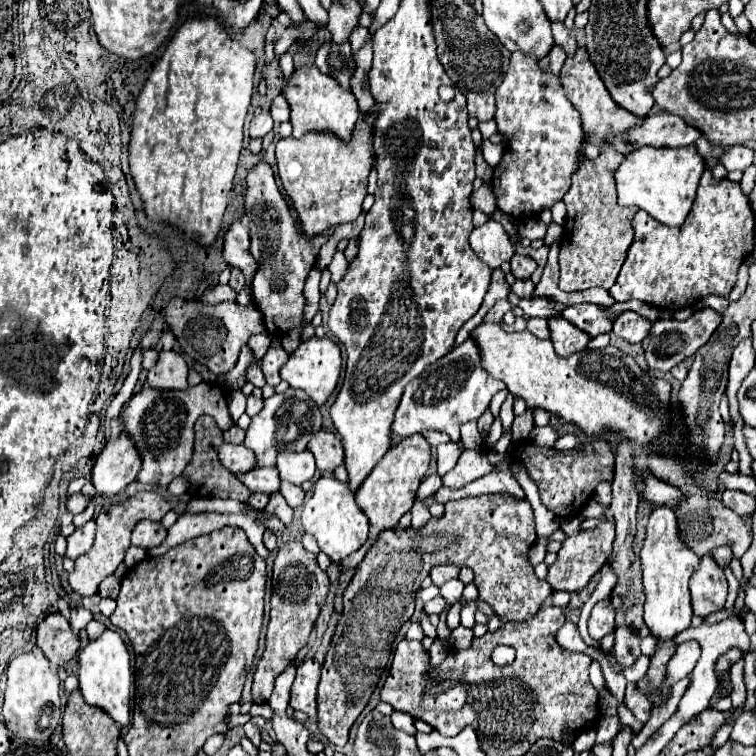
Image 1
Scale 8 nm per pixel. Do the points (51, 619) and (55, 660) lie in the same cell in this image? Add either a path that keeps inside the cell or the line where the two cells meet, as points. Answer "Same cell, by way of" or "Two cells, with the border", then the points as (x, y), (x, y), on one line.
Same cell, by way of (50, 653)

